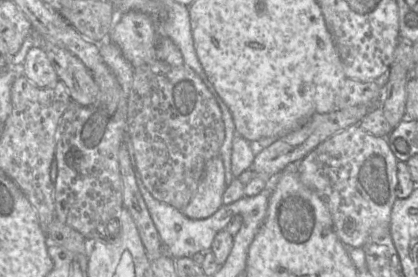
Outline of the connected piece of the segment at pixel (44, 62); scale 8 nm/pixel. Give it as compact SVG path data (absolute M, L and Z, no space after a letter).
M39 46L29 49L22 66L25 77L39 88L52 87L59 81L45 51Z

